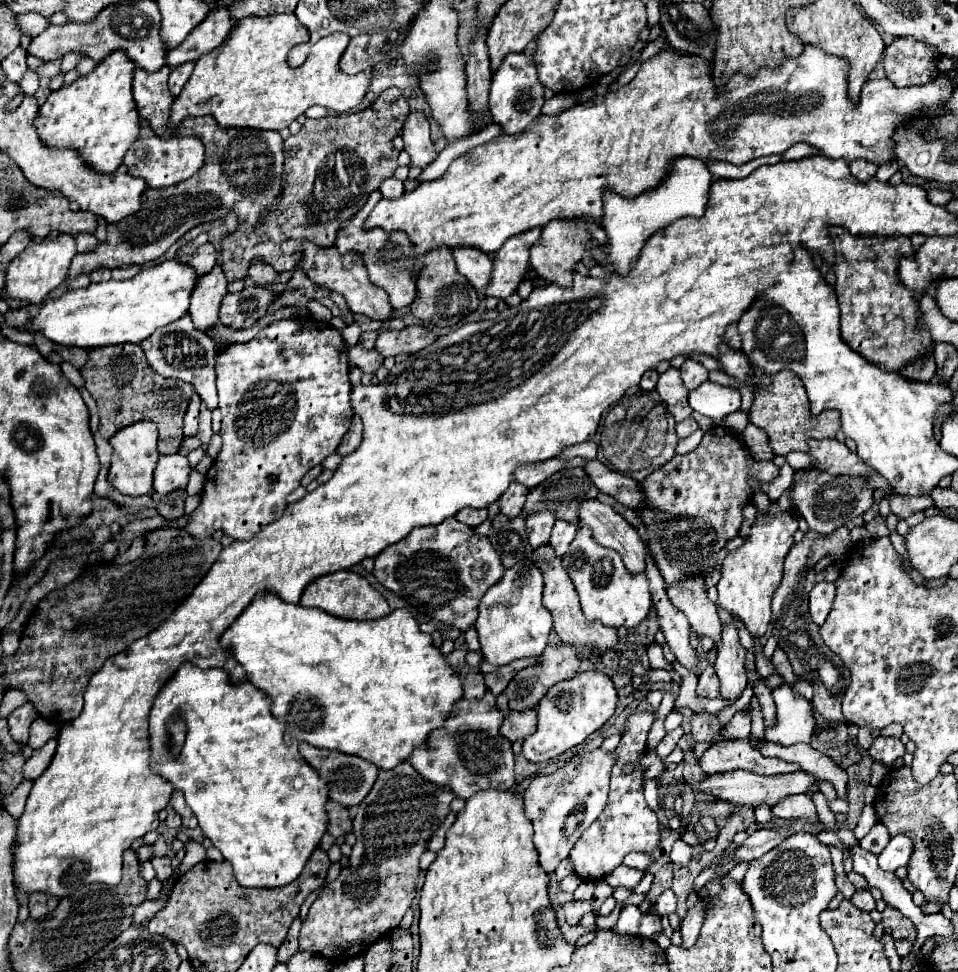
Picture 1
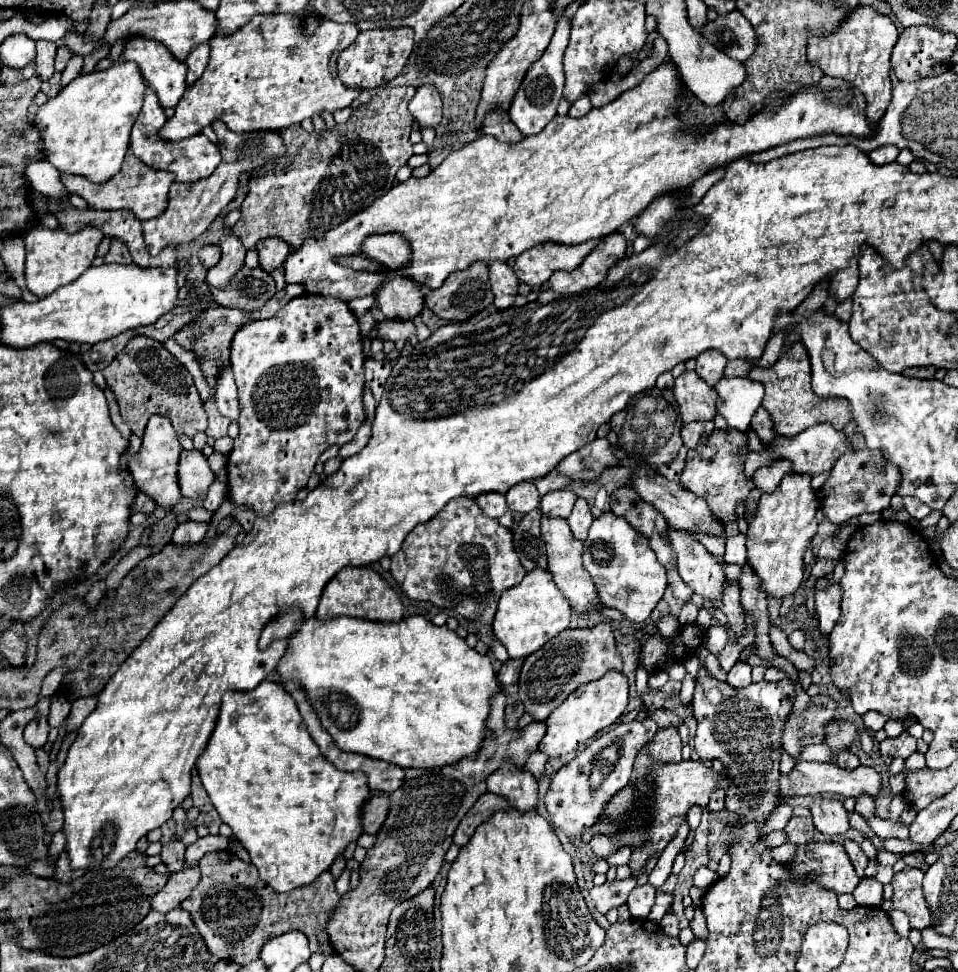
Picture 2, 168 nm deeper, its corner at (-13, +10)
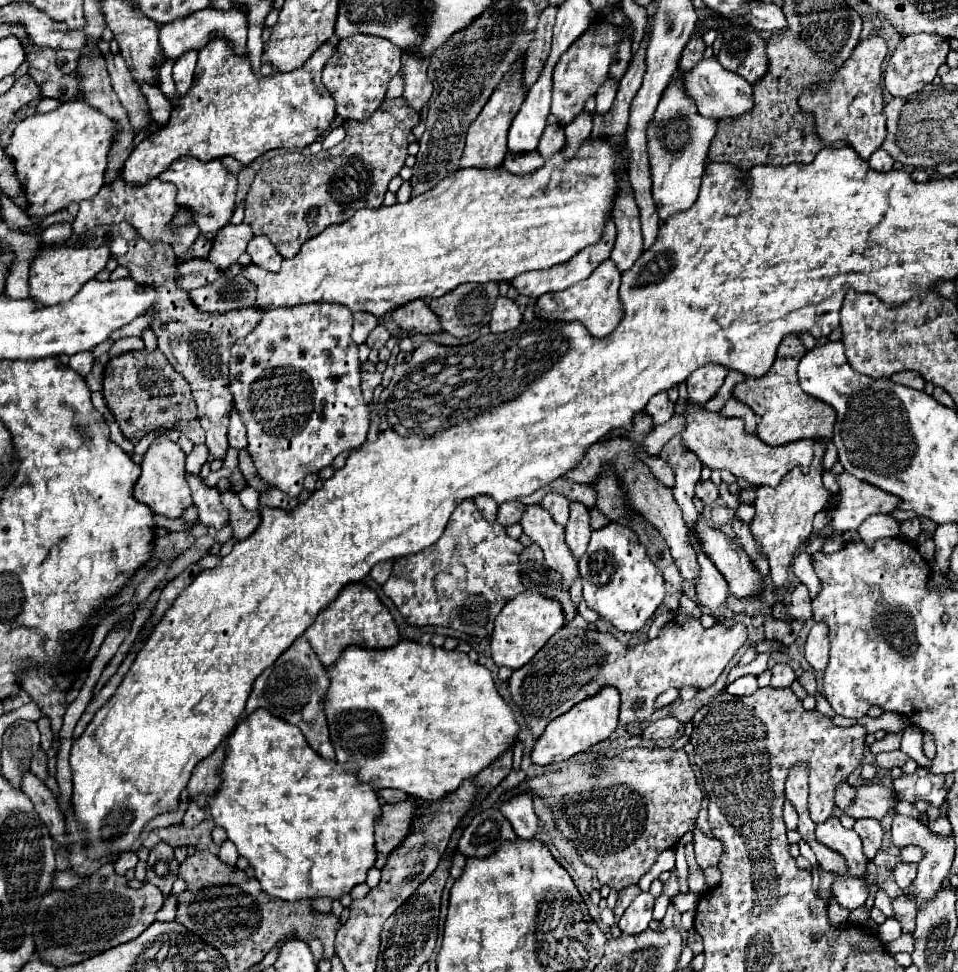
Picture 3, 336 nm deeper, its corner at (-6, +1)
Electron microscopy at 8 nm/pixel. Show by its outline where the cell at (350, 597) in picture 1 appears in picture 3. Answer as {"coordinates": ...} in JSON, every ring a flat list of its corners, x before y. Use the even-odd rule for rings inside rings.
{"coordinates":[[348,583,338,597,316,617,316,621,306,629,304,637,316,651,322,665,330,665,338,659,344,647,360,645,368,649,386,649,400,641,398,627,386,609,386,605,378,599,378,595,366,587,364,583]]}

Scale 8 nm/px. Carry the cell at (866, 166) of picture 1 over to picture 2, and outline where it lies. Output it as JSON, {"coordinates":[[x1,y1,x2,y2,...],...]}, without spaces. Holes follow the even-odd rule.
{"coordinates":[[879,146,877,150,869,152,869,158,871,158,875,164,889,164,889,162,895,162,897,156,899,156,897,146]]}

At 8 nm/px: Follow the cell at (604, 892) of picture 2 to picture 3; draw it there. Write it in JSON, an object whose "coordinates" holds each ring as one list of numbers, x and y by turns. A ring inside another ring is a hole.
{"coordinates":[[630,885,630,887,626,887,626,889,622,889,620,893,618,893,618,903,616,903,616,907,614,907,614,917,616,917,616,921,618,921,618,917,624,913,624,909,634,901,634,897,640,893,640,889,638,889,638,885]]}

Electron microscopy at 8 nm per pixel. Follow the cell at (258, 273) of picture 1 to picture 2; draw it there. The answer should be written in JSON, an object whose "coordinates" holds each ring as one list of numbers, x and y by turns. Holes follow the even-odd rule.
{"coordinates":[[265,238,257,244,259,250,259,264,263,270,271,272,275,268,281,268,285,258,289,256,289,244,281,238]]}

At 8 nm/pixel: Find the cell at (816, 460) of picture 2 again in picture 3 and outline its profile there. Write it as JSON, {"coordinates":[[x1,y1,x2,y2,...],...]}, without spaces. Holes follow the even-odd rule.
{"coordinates":[[688,401,684,407,686,425,680,433,682,445,690,449,706,467,710,469,728,469,738,479,746,479,752,485,768,485,774,487,780,483,780,479,792,471,794,467,800,467,804,473,808,473,810,463,814,459,814,445,816,439,798,439,780,447,770,447,762,443,756,435,748,435,744,431,744,421,738,417,722,417,720,413,706,411,700,403]]}

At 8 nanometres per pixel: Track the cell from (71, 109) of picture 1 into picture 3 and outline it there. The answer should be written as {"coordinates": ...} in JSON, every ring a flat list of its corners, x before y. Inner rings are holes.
{"coordinates":[[84,99,62,103,50,113,34,113,20,121,6,147,14,157,16,173,30,203,30,217,44,219,68,207,70,201,92,199,104,185,108,155,118,133,118,123]]}

